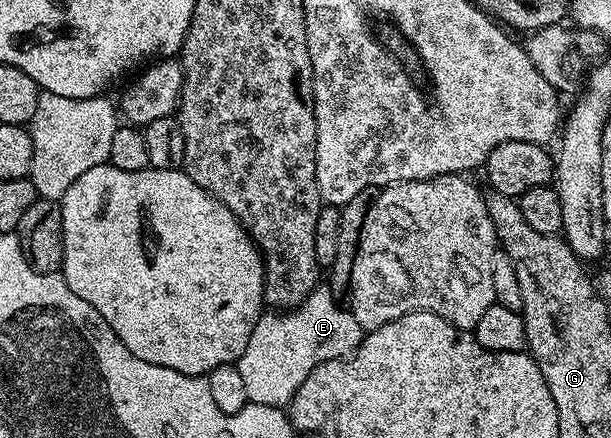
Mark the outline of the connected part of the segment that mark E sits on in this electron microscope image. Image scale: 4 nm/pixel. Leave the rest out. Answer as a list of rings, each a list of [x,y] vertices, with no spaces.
[[[318,285],[300,305],[280,313],[262,314],[261,320],[251,329],[251,337],[247,337],[247,349],[237,358],[235,366],[239,369],[239,377],[243,377],[243,385],[247,388],[250,403],[271,405],[272,407],[288,408],[293,400],[293,394],[307,381],[311,369],[329,359],[339,359],[349,355],[361,344],[363,332],[359,321],[355,321],[353,312],[341,307],[338,296],[329,290],[328,286]]]

